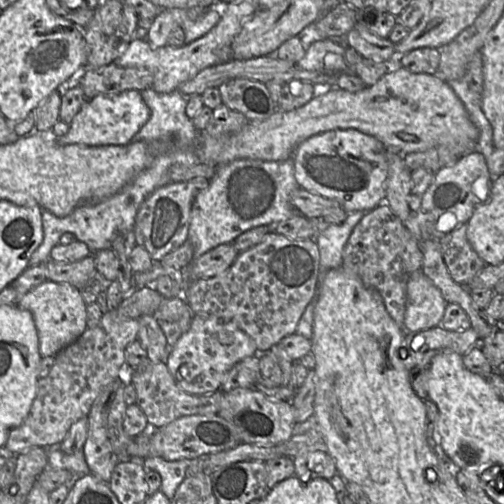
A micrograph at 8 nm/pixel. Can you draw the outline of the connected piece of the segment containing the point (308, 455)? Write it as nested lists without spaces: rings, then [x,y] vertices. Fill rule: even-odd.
[[[324,449],[301,451],[292,459],[295,475],[303,482],[309,481],[310,478],[330,480],[337,473],[334,459]]]

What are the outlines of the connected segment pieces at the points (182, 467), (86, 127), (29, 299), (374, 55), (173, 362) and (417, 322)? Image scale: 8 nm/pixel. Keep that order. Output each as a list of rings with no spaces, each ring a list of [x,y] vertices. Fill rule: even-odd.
[[[160,456],[147,457],[142,461],[146,470],[153,470],[161,476],[160,491],[170,500],[173,498],[178,486],[188,475],[191,460],[168,461]]]
[[[126,90],[117,95],[97,95],[88,99],[69,124],[67,134],[60,144],[85,144],[88,146],[126,145],[148,121],[150,110],[137,90]]]
[[[50,280],[29,291],[18,306],[32,313],[38,332],[41,357],[56,356],[65,347],[76,341],[87,329],[86,307],[79,289],[68,283]]]
[[[356,25],[345,35],[342,42],[371,61],[386,62],[398,56],[395,52],[395,44],[386,38],[380,38],[364,29],[359,29]]]
[[[194,315],[189,329],[169,348],[165,362],[180,389],[189,394],[204,395],[220,390],[229,370],[250,356],[257,356],[255,342],[236,323],[221,323],[215,317]]]
[[[422,270],[415,271],[410,276],[406,295],[406,333],[417,333],[440,325],[448,303]]]

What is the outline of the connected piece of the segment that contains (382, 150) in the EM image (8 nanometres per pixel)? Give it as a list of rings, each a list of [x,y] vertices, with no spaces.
[[[335,129],[309,137],[293,155],[294,177],[300,188],[336,201],[347,213],[369,212],[384,203],[388,177],[387,148],[356,129]]]

